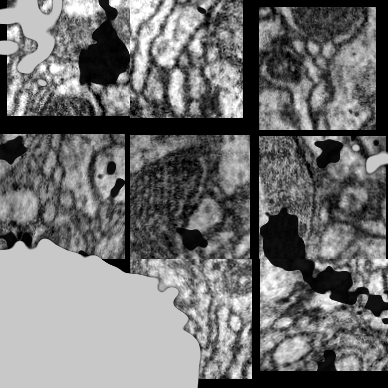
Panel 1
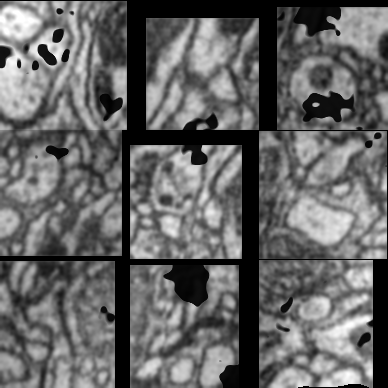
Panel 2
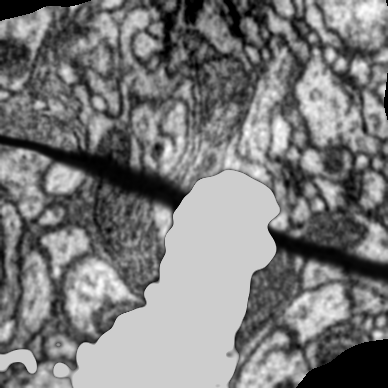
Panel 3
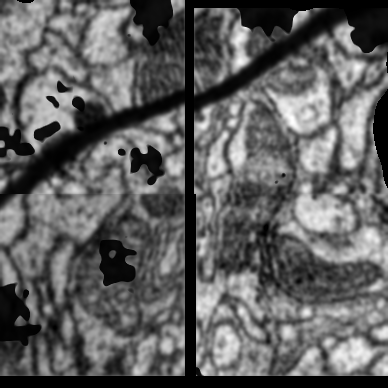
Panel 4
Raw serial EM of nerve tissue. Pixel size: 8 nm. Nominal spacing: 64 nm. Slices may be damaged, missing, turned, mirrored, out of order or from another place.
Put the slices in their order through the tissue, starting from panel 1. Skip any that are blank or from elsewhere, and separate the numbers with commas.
1, 3, 4, 2

